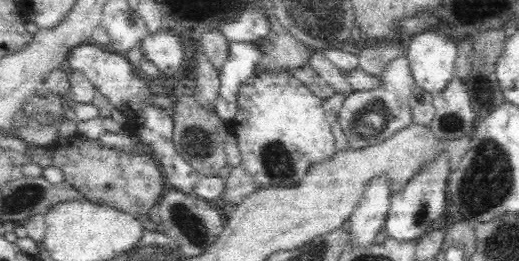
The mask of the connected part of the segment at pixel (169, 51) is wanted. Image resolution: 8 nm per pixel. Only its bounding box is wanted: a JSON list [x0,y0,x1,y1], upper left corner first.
[141,32,181,76]

